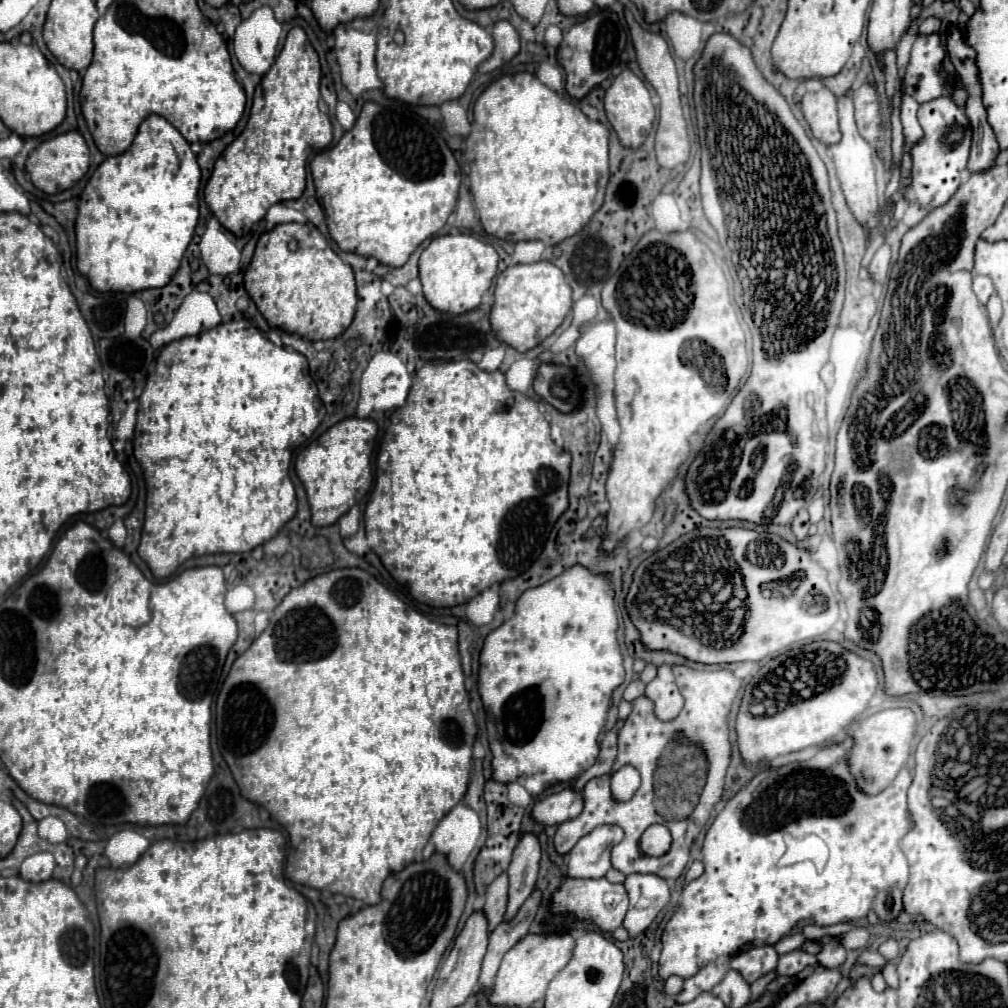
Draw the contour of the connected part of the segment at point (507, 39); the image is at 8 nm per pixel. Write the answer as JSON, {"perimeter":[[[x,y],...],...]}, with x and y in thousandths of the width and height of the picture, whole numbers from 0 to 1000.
{"perimeter":[[[495,20],[493,24],[489,24],[487,36],[489,36],[489,42],[491,42],[491,50],[489,50],[489,54],[475,65],[475,71],[477,71],[477,73],[495,67],[499,62],[507,60],[507,58],[515,52],[515,34],[513,34],[513,30],[507,26],[507,22]]]}

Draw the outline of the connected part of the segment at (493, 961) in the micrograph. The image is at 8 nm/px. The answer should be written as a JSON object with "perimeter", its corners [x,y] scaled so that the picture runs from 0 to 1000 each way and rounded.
{"perimeter":[[[529,885],[507,915],[497,915],[487,925],[483,946],[481,946],[479,958],[477,958],[473,984],[483,984],[483,982],[489,980],[489,970],[495,962],[495,956],[497,956],[501,944],[505,944],[523,927],[523,921],[525,921],[529,909],[531,909],[535,897],[537,897],[537,887]]]}

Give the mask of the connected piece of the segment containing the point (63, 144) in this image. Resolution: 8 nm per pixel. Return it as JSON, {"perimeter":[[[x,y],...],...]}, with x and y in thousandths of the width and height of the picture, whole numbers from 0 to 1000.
{"perimeter":[[[76,129],[70,131],[63,131],[55,137],[49,137],[45,141],[41,141],[27,157],[25,169],[31,175],[31,181],[35,183],[35,187],[47,190],[47,192],[55,192],[61,188],[70,187],[74,181],[78,181],[84,171],[88,169],[88,147],[86,141],[82,139],[82,135]]]}

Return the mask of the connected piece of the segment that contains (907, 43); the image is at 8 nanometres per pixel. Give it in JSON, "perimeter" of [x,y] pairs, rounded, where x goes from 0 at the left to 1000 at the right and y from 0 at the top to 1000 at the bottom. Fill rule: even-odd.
{"perimeter":[[[910,22],[902,28],[902,32],[894,38],[894,42],[892,42],[892,46],[890,46],[890,65],[892,65],[892,73],[894,73],[894,77],[896,77],[896,73],[898,73],[898,65],[900,65],[900,62],[902,62],[902,52],[904,52],[904,44],[908,42],[908,38],[910,38]]]}

